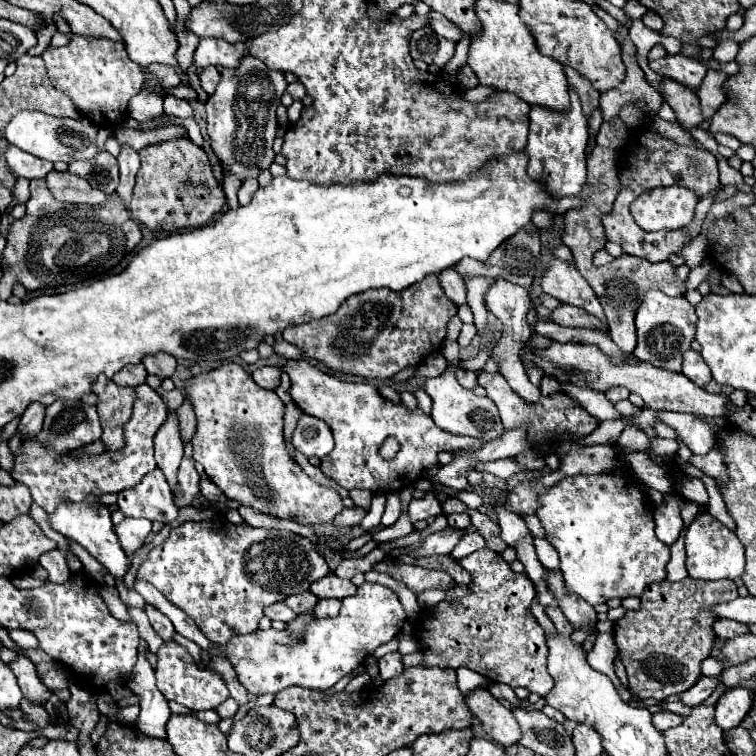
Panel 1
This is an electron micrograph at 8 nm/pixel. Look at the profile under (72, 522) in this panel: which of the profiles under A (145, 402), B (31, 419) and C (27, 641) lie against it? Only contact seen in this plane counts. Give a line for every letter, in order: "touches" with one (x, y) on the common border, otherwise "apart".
A: touches (73, 501)
B: apart
C: apart

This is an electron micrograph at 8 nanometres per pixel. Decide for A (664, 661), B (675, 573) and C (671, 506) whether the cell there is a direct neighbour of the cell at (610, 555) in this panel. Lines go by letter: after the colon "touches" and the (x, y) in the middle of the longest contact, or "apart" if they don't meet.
A: touches (652, 583)
B: touches (668, 562)
C: touches (655, 532)

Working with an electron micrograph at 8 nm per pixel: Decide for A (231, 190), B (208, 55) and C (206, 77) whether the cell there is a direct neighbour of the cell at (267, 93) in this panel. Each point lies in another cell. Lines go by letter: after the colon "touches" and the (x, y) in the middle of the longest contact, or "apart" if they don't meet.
A: touches (234, 176)
B: touches (238, 63)
C: touches (218, 83)

